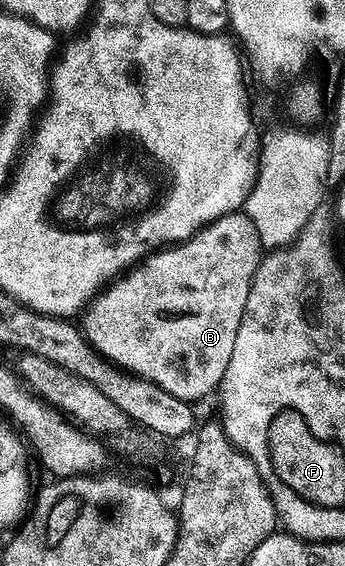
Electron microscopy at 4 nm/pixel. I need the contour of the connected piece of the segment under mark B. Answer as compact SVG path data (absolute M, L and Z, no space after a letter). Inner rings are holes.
M237 212L222 216L218 220L211 222L209 226L203 226L191 238L185 238L181 242L169 244L163 248L153 249L152 253L147 257L141 258L139 262L125 270L115 280L109 281L82 311L82 317L84 317L84 324L82 322L84 339L96 350L97 354L107 359L113 366L132 376L144 378L147 382L158 384L158 388L170 392L170 396L178 396L182 400L193 404L199 403L199 398L206 397L211 390L213 393L219 387L220 381L224 379L226 368L230 364L230 356L234 356L234 340L238 336L238 324L242 324L242 312L246 312L246 296L250 296L250 288L252 287L256 270L260 267L261 257L260 237L252 221L248 219L247 214Z

